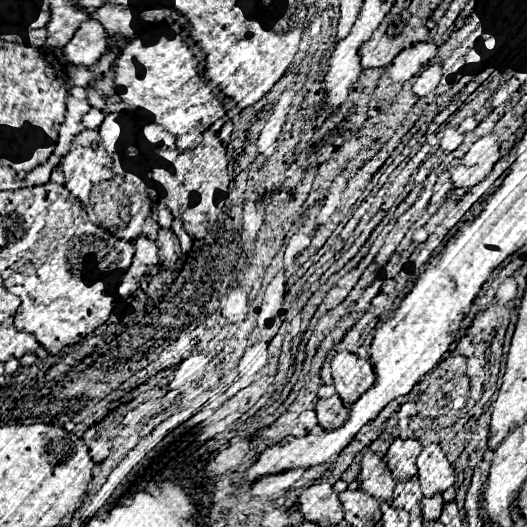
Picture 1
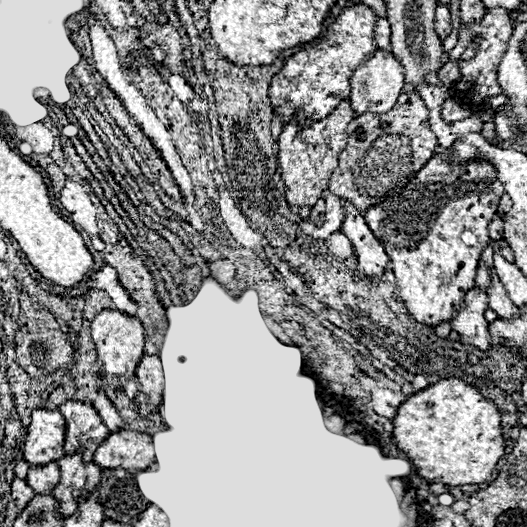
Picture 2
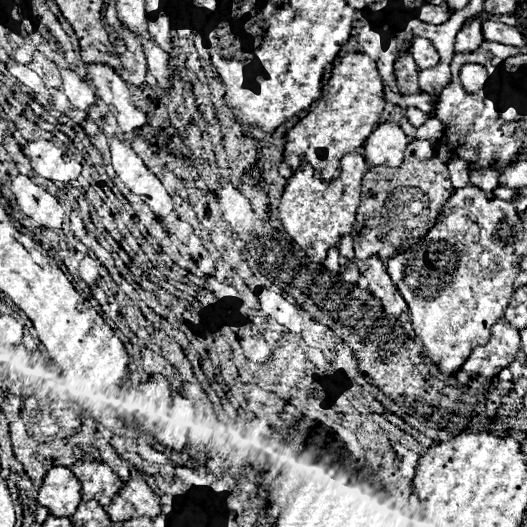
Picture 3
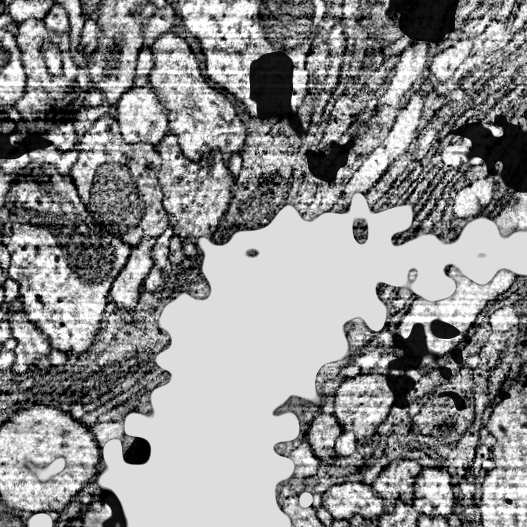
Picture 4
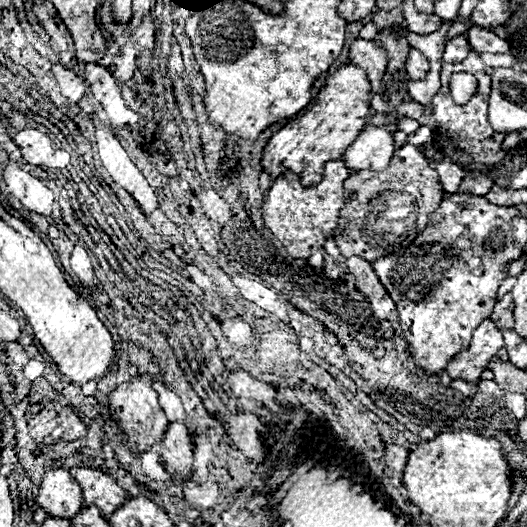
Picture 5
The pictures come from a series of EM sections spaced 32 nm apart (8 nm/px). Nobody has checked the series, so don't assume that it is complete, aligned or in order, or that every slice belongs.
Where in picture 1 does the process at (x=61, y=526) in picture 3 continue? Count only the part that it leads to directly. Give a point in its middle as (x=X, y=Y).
(x=429, y=509)

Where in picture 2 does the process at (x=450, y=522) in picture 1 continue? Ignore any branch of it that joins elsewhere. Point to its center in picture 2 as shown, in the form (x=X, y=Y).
(x=21, y=494)

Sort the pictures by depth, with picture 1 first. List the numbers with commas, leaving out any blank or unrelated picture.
1, 3, 5, 4, 2

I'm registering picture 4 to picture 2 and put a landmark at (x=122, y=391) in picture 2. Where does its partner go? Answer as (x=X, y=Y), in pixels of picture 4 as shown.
(x=356, y=450)

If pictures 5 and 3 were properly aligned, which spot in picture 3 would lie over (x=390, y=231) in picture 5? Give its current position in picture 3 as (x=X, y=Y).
(x=403, y=231)

